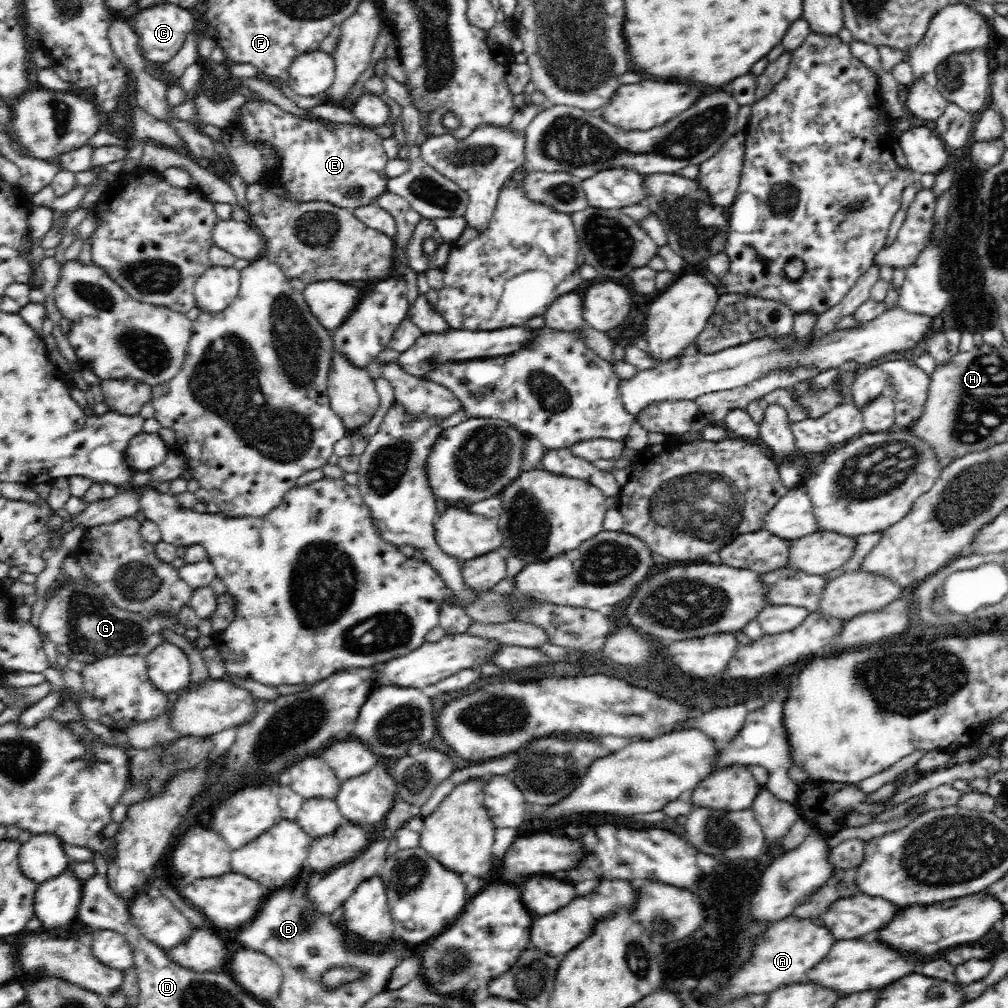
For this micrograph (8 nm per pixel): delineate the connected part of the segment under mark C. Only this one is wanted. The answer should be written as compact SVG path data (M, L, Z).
M160 4L148 10L139 10L131 19L132 28L139 37L140 51L142 57L158 64L164 64L167 60L174 58L178 51L184 46L188 34L194 30L194 16L190 10L173 6L172 4Z

